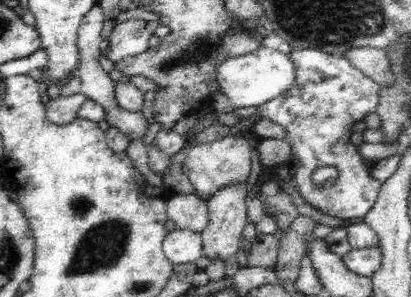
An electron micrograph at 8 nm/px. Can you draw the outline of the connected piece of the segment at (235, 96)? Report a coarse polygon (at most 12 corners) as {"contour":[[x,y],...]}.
{"contour":[[260,46],[217,67],[235,108],[285,94],[297,70],[289,55]]}

